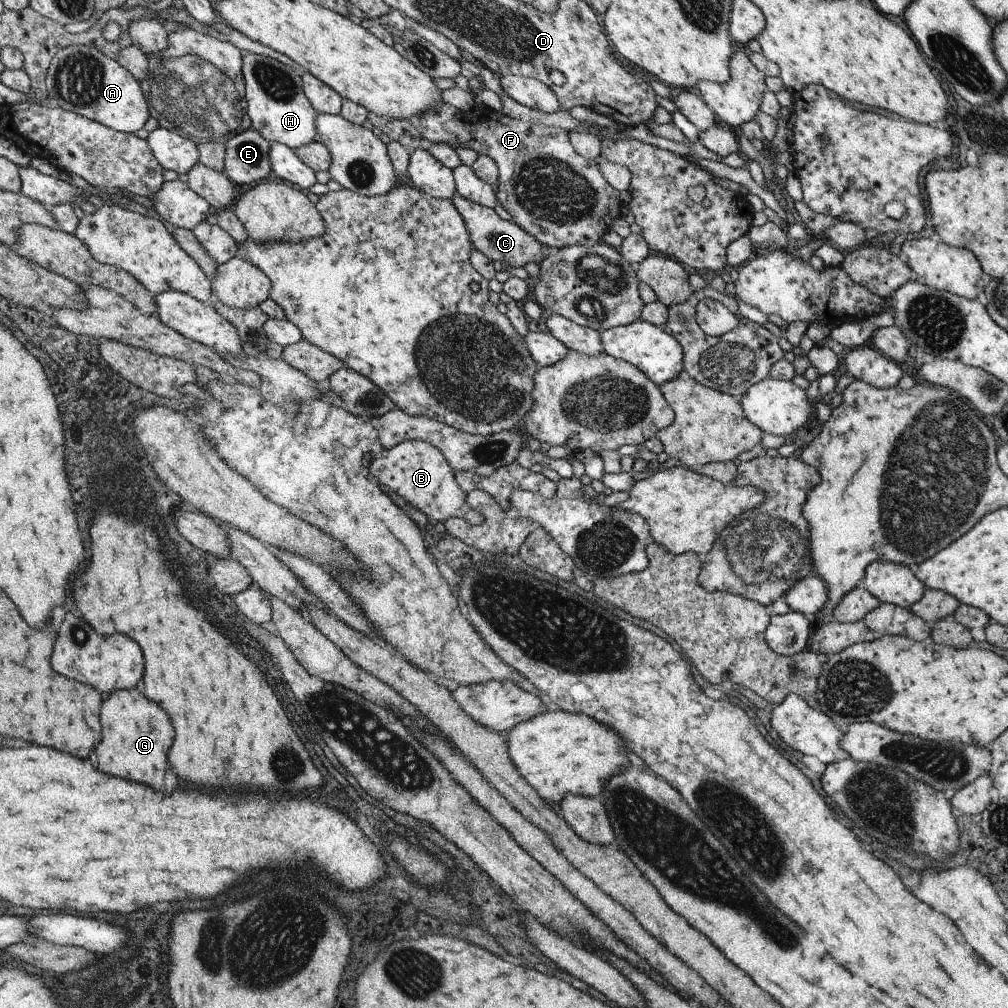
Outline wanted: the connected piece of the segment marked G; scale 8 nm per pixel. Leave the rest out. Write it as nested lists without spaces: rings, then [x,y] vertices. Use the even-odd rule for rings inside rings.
[[[138,688],[116,690],[102,702],[100,719],[102,742],[94,750],[98,770],[144,782],[148,786],[158,786],[158,790],[162,790],[168,770],[168,750],[174,740],[174,726],[164,708],[148,700]]]

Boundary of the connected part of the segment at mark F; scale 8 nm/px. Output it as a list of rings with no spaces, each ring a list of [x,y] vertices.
[[[443,102],[432,111],[426,111],[420,119],[425,127],[422,136],[424,143],[446,143],[452,147],[454,143],[460,143],[473,148],[479,155],[492,158],[499,170],[498,193],[495,194],[498,202],[520,228],[554,250],[572,245],[594,246],[611,229],[614,220],[620,218],[624,205],[620,200],[620,191],[612,188],[602,176],[596,160],[584,158],[574,150],[566,129],[513,119],[476,102],[469,111],[457,110]]]

